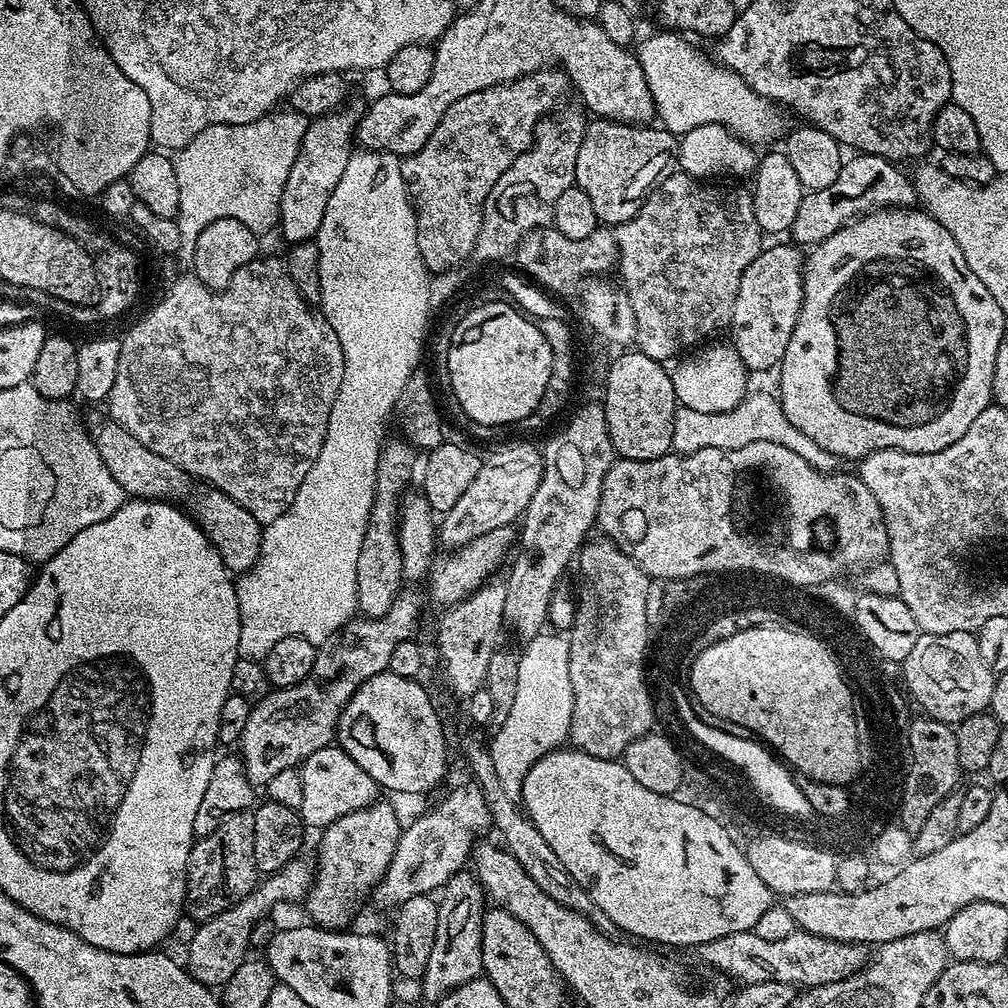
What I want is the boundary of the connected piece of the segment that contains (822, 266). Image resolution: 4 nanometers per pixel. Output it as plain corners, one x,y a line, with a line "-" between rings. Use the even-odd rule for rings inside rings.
915,207
873,210
830,234
830,238
815,245
807,253
804,262
804,301
800,303
794,334
790,334
790,346
786,346
786,354
778,365
778,399
786,418
807,437
812,438
823,451
837,458
845,456
856,462
871,452
887,448
914,454
934,454
938,450
946,450
946,446
954,446
954,442
962,439
966,430
970,430
974,418
978,418
978,414
982,414
982,410
986,410
992,403
994,358
998,354
998,342
1002,342
1005,330
1006,318
998,302
994,302
994,294
990,294
990,290
982,286
978,274
966,266
966,258
962,258
962,250
958,250
946,226

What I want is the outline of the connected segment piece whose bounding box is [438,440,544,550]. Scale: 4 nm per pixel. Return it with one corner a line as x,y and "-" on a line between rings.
516,440
513,444
504,444
494,449
488,460
486,456
481,463
478,475
462,493
462,498
454,502
450,511
443,513
438,524
439,543
443,547
445,544
445,549
455,550
474,538
482,538
482,534
490,534
490,530
515,525
528,509
530,498
534,498
534,490
538,490
543,469
541,449
524,440

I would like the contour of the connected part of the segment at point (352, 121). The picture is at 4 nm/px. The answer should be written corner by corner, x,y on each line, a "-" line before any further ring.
341,107
308,121
298,158
294,158
294,166
290,166
290,175
286,177
286,186
280,195
278,232
288,239
289,245
300,244
315,237
322,226
322,214
326,214
326,202
330,202
334,186
338,186
342,173
346,171
346,162
350,162
354,151
358,112
348,107

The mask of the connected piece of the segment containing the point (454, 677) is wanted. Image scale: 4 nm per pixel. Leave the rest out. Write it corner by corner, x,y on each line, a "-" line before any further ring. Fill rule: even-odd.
489,582
465,600
451,605
440,620
440,633
436,636
436,648
440,651
440,664
444,667
444,680
460,695
467,698
474,690
484,687
486,666
490,666
490,654
501,643
500,631
505,631
506,583

